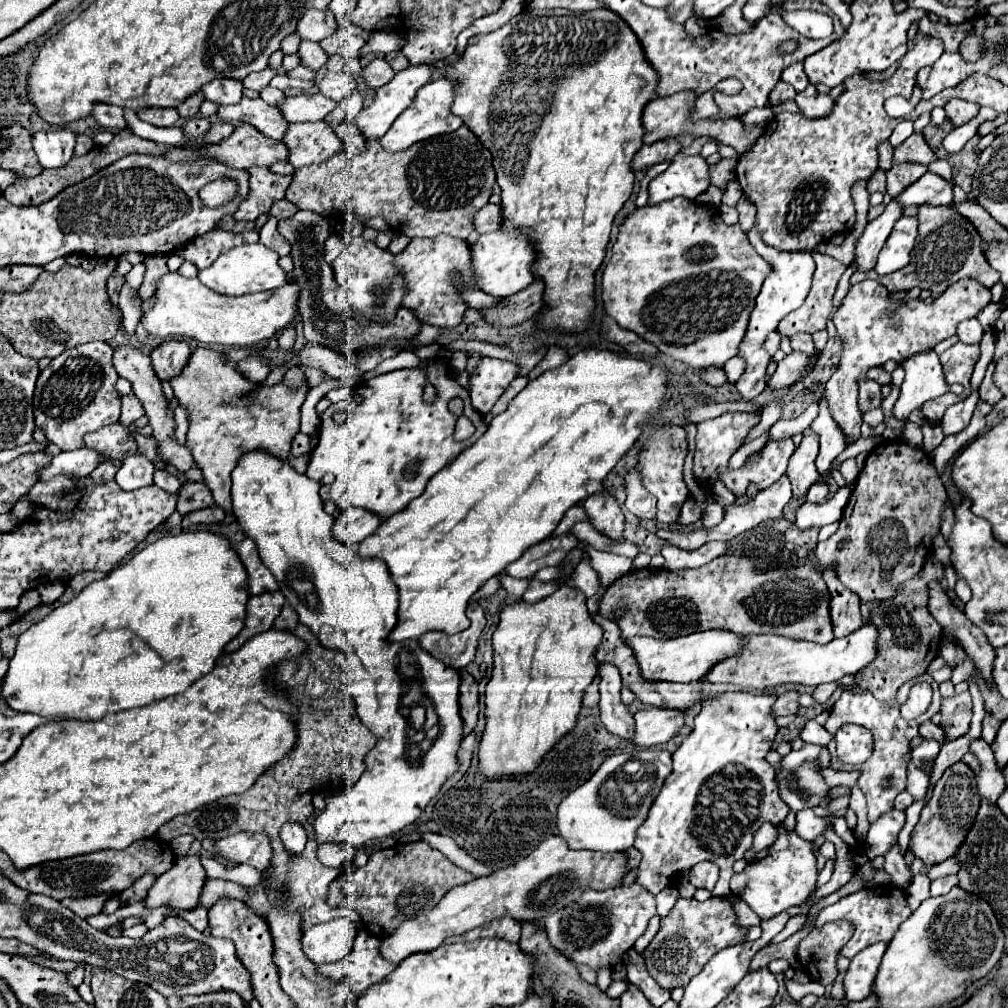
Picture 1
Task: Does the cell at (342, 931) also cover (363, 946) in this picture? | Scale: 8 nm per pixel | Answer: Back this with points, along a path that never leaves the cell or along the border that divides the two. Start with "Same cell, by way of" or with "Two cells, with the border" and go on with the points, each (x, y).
Two cells, with the border (317, 966), (345, 959), (354, 946), (359, 930)

